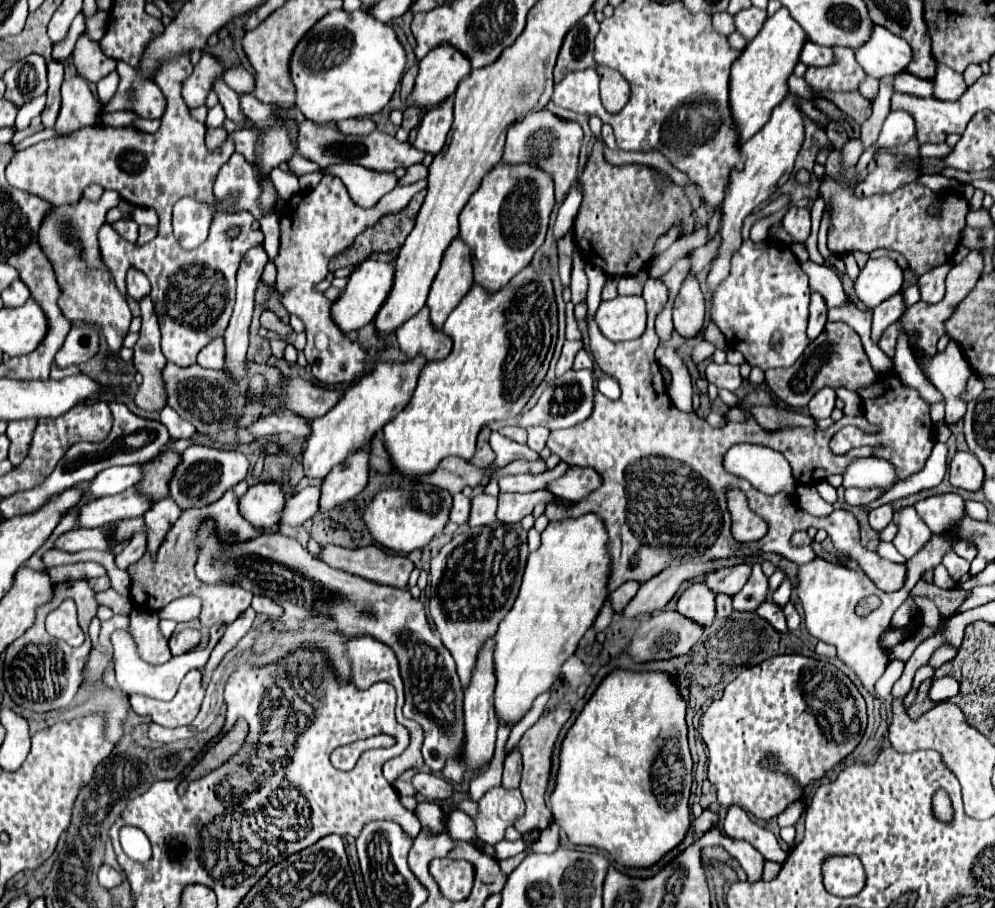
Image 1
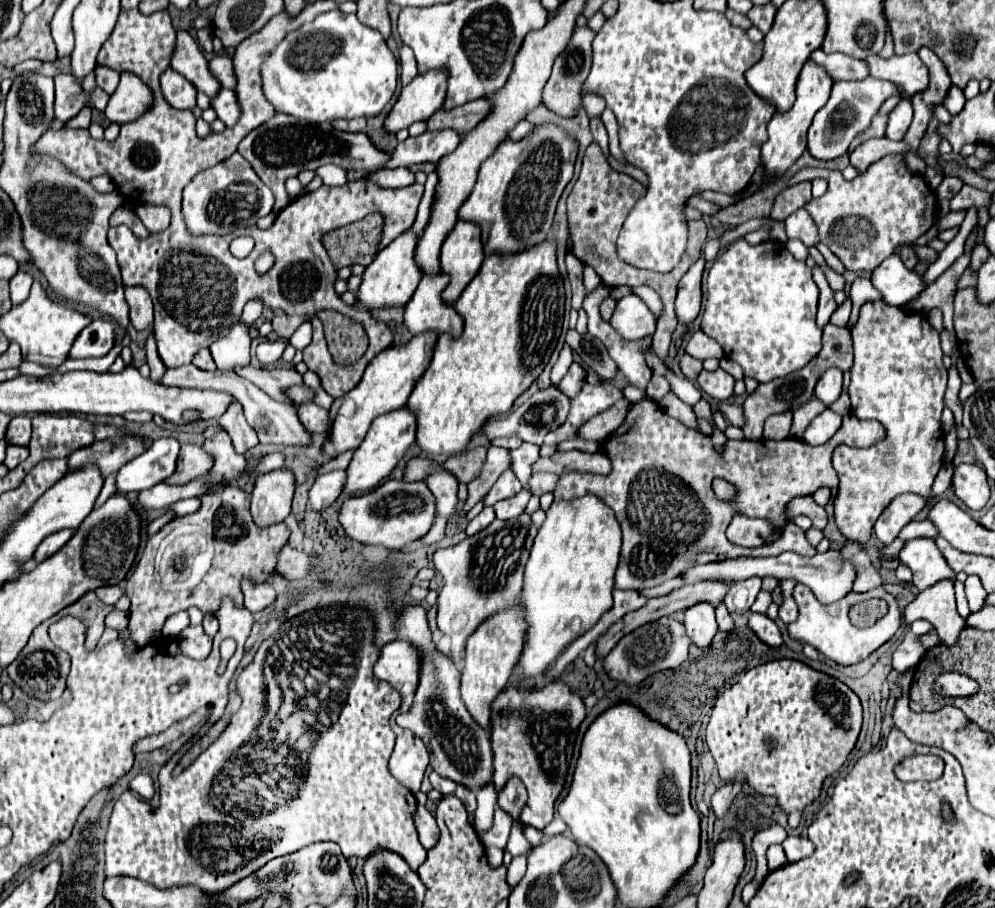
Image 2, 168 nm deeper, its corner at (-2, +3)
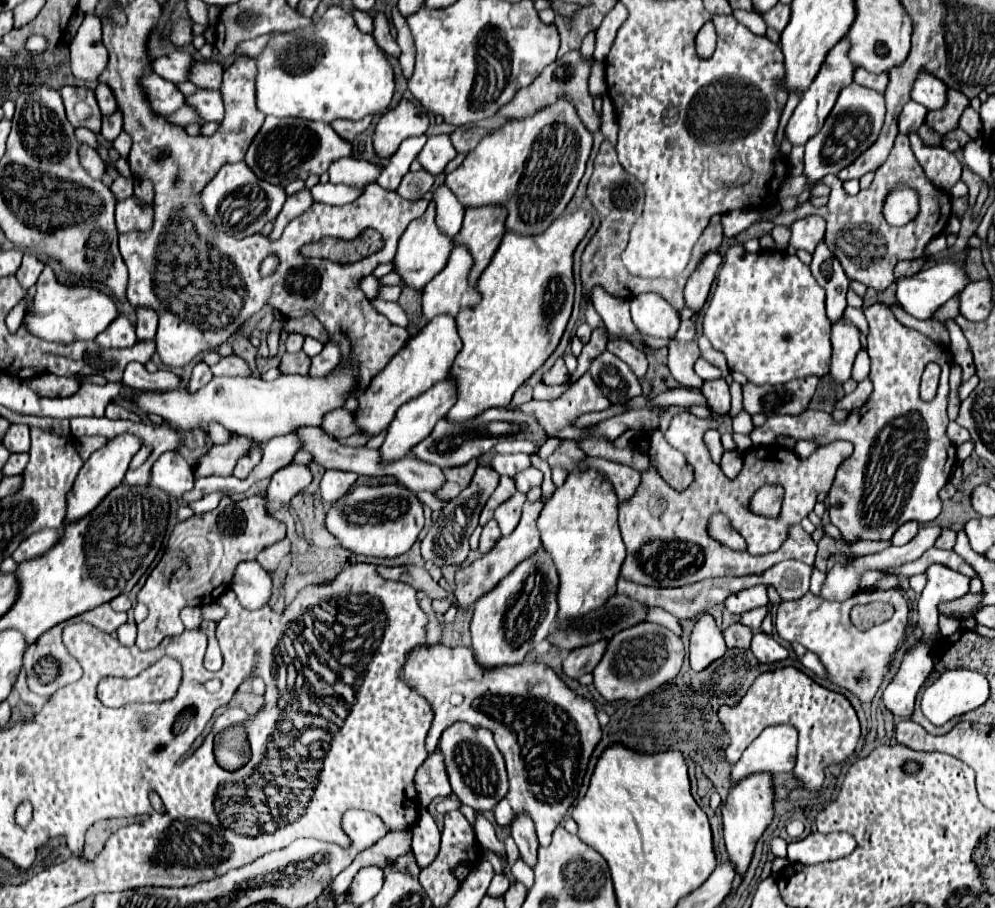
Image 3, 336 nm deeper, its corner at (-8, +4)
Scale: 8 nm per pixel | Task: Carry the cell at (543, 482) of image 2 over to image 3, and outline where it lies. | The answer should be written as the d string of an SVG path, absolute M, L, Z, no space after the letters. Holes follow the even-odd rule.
M531 465L531 467L523 469L523 471L519 471L519 473L513 477L513 481L515 481L517 491L527 493L531 487L541 485L541 481L543 481L543 473Z

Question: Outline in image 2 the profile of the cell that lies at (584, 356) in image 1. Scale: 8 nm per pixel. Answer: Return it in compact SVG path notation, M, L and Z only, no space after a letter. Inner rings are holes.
M573 362L571 364L571 368L569 368L569 372L565 374L565 378L559 382L559 386L563 388L563 392L567 394L567 396L577 396L581 390L581 384L585 384L587 380L587 370L585 370L585 366L581 366L579 362Z

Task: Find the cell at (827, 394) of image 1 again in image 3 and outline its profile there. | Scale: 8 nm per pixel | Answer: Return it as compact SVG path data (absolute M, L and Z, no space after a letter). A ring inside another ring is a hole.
M845 317L833 323L831 329L831 345L833 345L833 357L831 357L831 379L835 383L845 383L851 377L851 367L855 361L855 355L861 349L859 329Z

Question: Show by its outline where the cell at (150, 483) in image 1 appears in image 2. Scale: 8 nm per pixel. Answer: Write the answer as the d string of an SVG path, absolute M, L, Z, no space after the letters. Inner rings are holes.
M183 444L179 458L177 458L177 470L173 476L169 476L167 484L187 484L203 474L207 474L213 466L213 458L205 454L205 450L197 444Z

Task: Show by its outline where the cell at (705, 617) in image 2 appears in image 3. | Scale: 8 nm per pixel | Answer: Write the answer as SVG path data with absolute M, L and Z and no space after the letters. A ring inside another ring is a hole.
M703 615L697 619L693 635L691 635L691 647L689 647L689 663L693 671L703 671L713 661L721 659L725 655L727 647L723 641L721 631L717 629L711 615Z

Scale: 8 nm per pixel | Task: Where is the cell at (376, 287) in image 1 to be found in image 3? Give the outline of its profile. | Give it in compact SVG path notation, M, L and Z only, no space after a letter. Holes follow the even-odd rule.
M431 201L427 211L419 219L415 219L403 233L395 255L395 271L401 275L403 283L413 285L415 289L423 289L445 267L453 247L455 245L451 245L451 237L443 235L435 223L435 203Z

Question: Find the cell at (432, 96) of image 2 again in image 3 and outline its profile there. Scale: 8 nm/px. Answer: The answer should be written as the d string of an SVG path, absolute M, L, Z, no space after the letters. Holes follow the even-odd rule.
M401 99L395 109L387 111L379 119L373 133L373 149L377 157L389 159L405 139L423 135L427 127L429 119L425 119L415 105Z

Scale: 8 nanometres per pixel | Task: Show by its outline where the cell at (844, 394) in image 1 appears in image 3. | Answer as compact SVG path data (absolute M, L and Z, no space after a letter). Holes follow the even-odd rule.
M861 349L861 351L857 353L857 359L855 359L855 365L853 365L851 377L853 377L855 381L863 381L867 375L869 375L869 355L867 355L867 351Z

